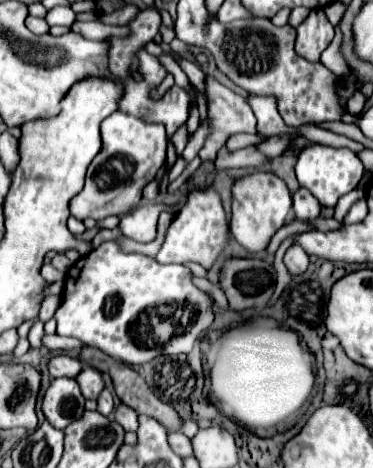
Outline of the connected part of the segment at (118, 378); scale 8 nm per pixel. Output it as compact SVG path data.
M82 347L80 353L78 353L78 359L80 359L82 365L92 365L92 367L98 369L100 373L106 371L106 373L110 375L110 379L112 379L112 383L114 383L114 391L116 391L116 395L120 397L122 403L126 403L128 407L132 407L136 413L144 413L144 415L150 415L150 417L158 419L158 421L160 421L162 425L166 425L170 431L178 431L178 427L180 427L180 417L178 417L178 413L176 413L170 405L166 405L162 399L158 399L158 397L152 393L152 389L146 385L146 381L144 381L136 371L132 371L126 363L116 361L116 359L104 355L100 349L94 349L94 347Z

